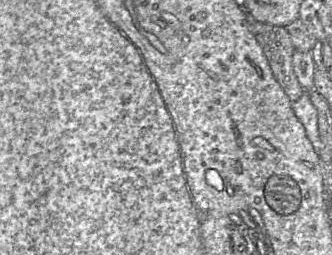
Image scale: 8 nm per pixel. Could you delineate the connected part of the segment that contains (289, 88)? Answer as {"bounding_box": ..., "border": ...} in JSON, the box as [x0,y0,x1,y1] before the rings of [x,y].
{"bounding_box":[250,19,305,102],"border":[[[250,19],[250,29],[263,49],[274,78],[291,102],[298,100],[305,92],[300,85],[292,58],[295,46],[283,26],[276,26]]]}

